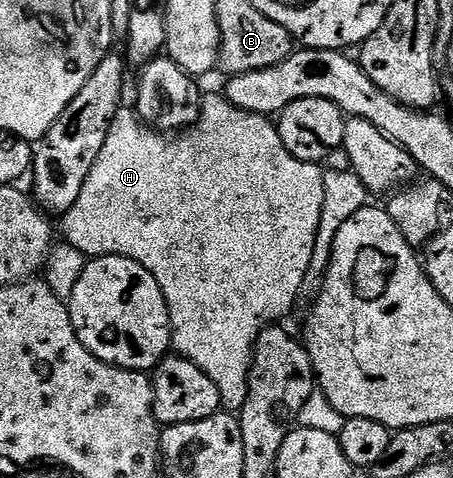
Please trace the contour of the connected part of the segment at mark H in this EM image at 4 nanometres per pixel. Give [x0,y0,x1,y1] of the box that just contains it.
[62,94,324,413]

